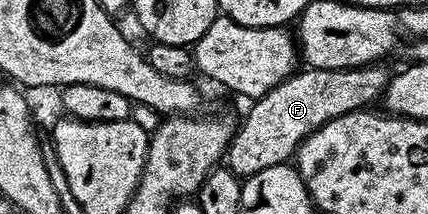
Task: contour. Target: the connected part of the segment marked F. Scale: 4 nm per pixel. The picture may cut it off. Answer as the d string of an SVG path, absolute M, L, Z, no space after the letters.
M384 65L351 67L348 71L327 71L317 67L297 70L286 81L270 89L249 106L252 108L233 130L232 140L228 142L228 170L238 177L247 177L262 173L262 169L270 169L270 165L289 162L295 156L301 141L323 123L373 104L370 102L381 96L388 86L389 78L390 71Z

